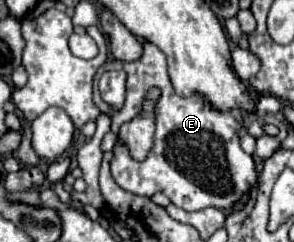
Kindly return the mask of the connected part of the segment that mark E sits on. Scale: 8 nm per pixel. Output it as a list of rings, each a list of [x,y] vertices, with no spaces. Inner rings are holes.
[[[144,42],[144,54],[138,60],[128,64],[102,64],[98,68],[94,76],[94,104],[106,114],[110,114],[112,108],[100,98],[96,86],[102,72],[106,70],[126,70],[128,74],[126,106],[120,112],[112,114],[114,134],[118,134],[118,128],[124,122],[130,122],[140,112],[148,88],[158,86],[162,90],[156,108],[158,118],[156,118],[154,148],[150,150],[150,156],[144,162],[136,162],[130,154],[126,154],[126,150],[114,150],[114,158],[110,162],[112,176],[124,190],[130,190],[138,196],[152,196],[156,192],[162,192],[178,208],[196,212],[210,206],[218,210],[228,210],[256,186],[258,172],[254,158],[242,150],[238,138],[238,130],[242,128],[242,112],[238,108],[220,112],[214,110],[200,94],[178,96],[166,74],[164,54],[154,44]]]

